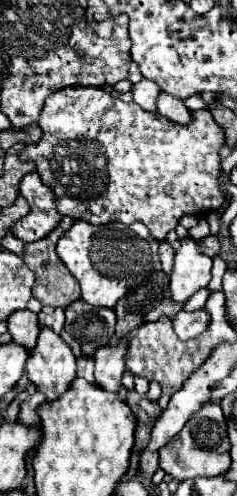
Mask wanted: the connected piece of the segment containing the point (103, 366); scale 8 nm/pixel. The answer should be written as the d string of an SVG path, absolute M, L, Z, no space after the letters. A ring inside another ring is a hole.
M129 337L111 341L111 345L99 349L95 353L95 383L111 393L121 391L121 375L125 371L125 351L129 345Z

